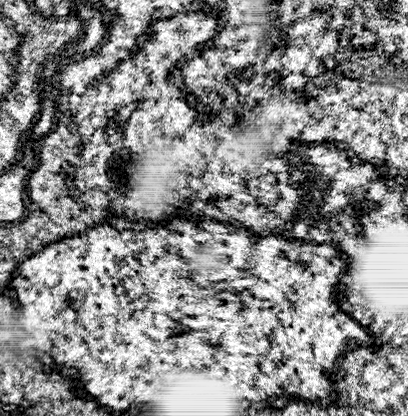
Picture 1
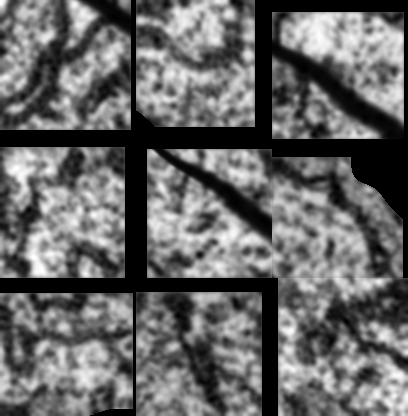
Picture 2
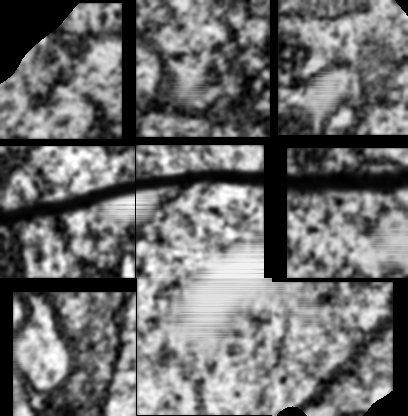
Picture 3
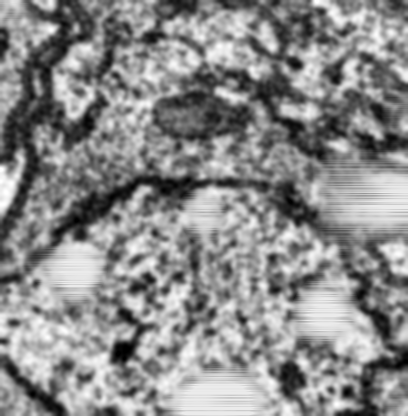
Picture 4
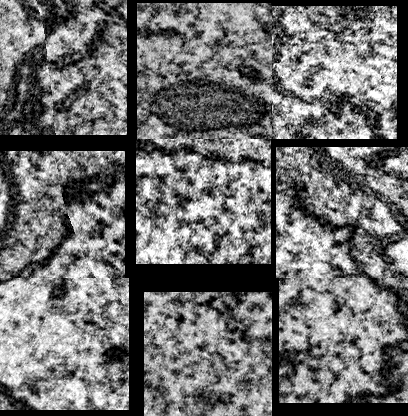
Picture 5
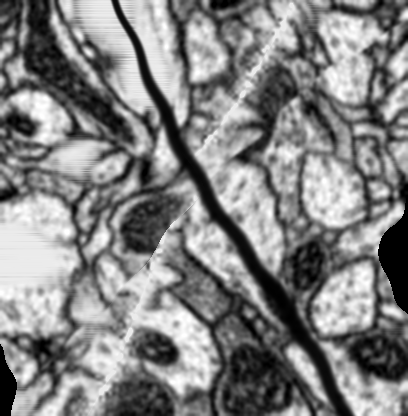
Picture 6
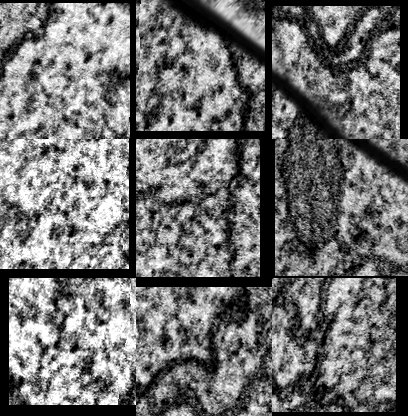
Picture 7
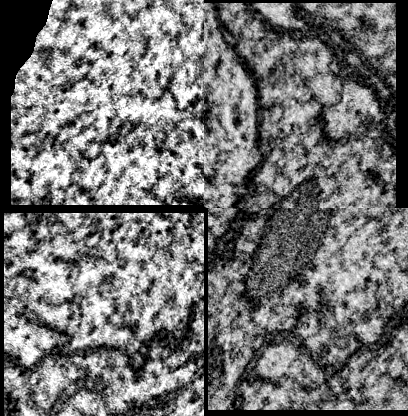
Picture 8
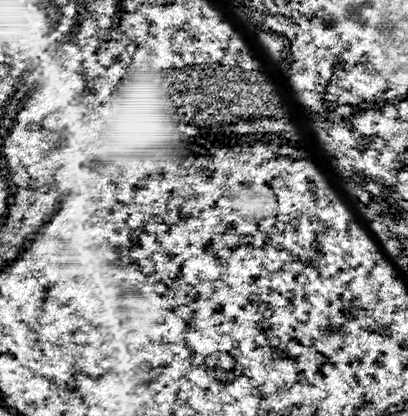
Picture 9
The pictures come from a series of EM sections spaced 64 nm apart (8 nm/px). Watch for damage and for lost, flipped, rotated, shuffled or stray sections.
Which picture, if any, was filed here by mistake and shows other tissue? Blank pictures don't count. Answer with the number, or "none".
6

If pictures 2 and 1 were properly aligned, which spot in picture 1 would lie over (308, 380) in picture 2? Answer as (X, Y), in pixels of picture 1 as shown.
(347, 73)

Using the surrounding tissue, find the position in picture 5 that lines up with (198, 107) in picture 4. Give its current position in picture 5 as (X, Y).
(201, 96)

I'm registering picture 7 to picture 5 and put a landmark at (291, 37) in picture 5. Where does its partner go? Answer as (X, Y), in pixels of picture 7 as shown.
(405, 271)

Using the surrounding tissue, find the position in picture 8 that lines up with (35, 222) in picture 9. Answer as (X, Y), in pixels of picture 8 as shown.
(240, 36)

